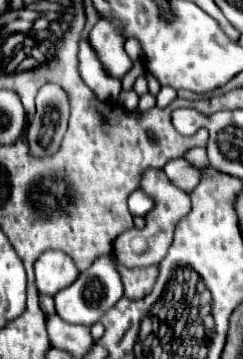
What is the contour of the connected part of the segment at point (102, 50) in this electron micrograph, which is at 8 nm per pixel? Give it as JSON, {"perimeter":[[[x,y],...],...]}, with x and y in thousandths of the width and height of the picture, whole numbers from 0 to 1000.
{"perimeter":[[[412,50],[370,89],[370,123],[395,139],[428,195],[477,217],[502,217],[543,189],[543,167],[510,139],[510,117],[519,106],[502,78],[444,50]]]}

